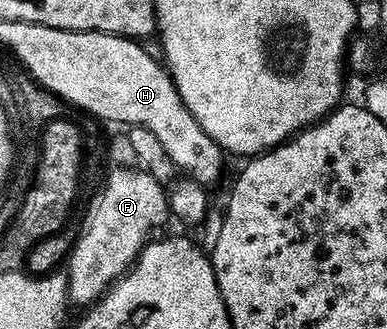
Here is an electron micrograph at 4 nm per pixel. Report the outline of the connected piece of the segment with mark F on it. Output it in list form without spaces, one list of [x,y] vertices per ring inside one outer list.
[[[115,167],[106,176],[105,182],[90,197],[91,204],[87,207],[87,216],[83,219],[83,231],[78,232],[75,248],[65,263],[67,277],[67,298],[79,309],[86,309],[100,299],[108,287],[121,275],[127,273],[127,268],[139,258],[143,248],[152,238],[151,230],[162,225],[169,219],[168,192],[164,184],[159,183],[144,169],[135,167]]]

